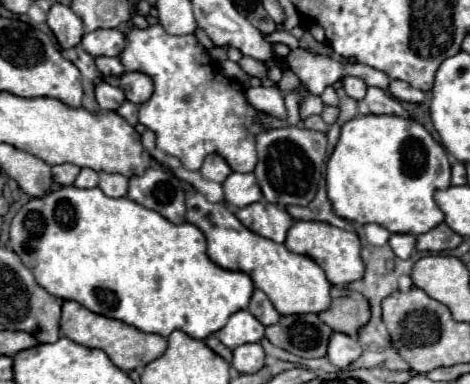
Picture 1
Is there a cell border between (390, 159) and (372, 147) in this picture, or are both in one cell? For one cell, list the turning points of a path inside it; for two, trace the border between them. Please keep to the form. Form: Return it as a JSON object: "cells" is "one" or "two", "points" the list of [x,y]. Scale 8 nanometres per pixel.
{"cells":"one","points":[[381,156]]}

